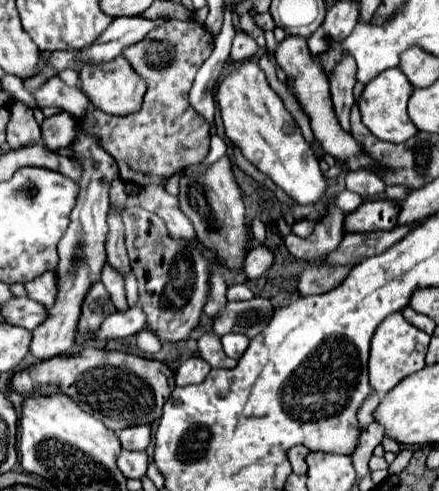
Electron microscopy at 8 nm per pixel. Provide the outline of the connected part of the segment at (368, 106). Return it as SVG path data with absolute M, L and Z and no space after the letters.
M397 67L387 69L387 73L381 73L379 77L375 77L375 81L369 81L365 85L361 97L357 99L357 107L361 109L365 127L375 137L389 141L389 143L403 143L409 137L413 137L417 133L417 127L413 125L413 121L407 115L407 99L411 93L413 93L411 83L407 81L407 77Z

